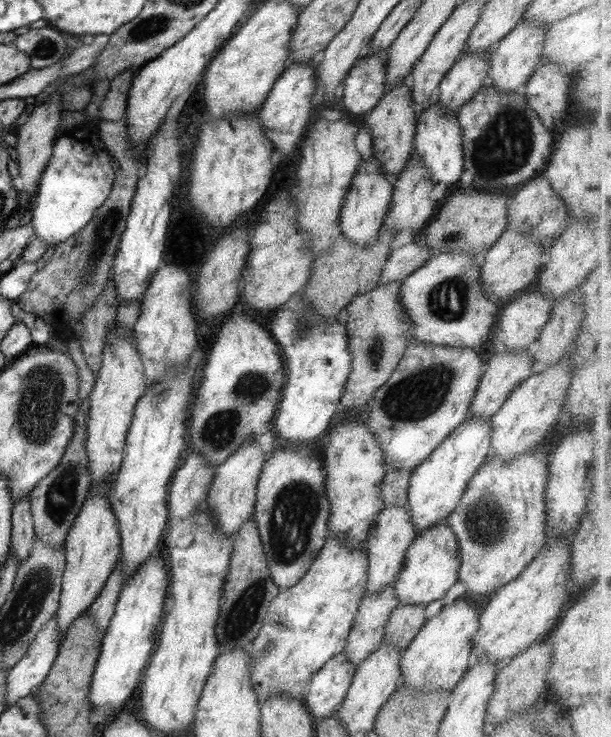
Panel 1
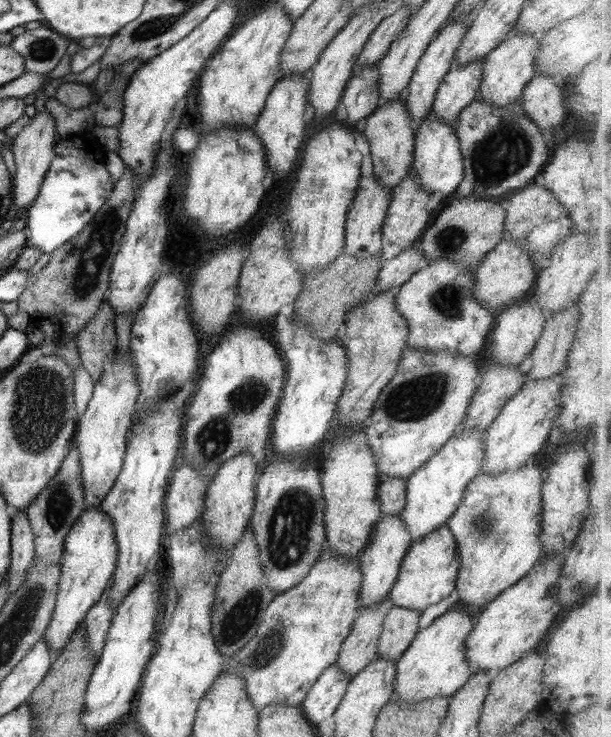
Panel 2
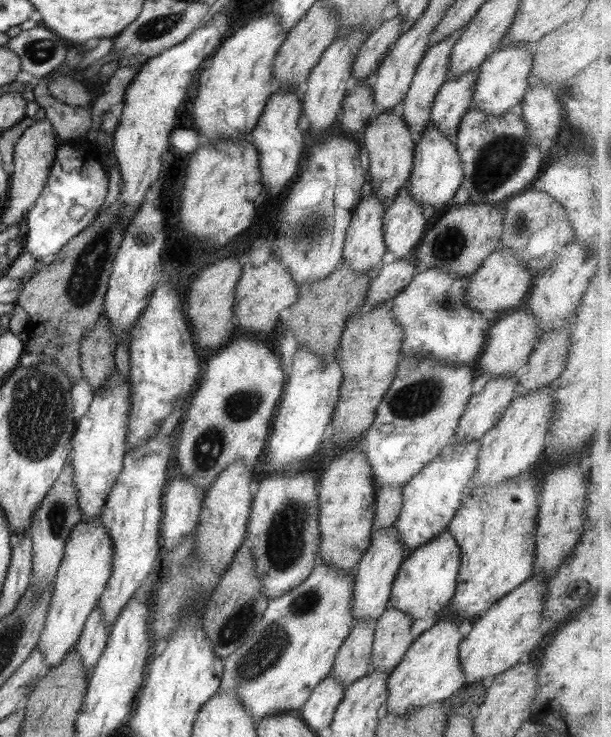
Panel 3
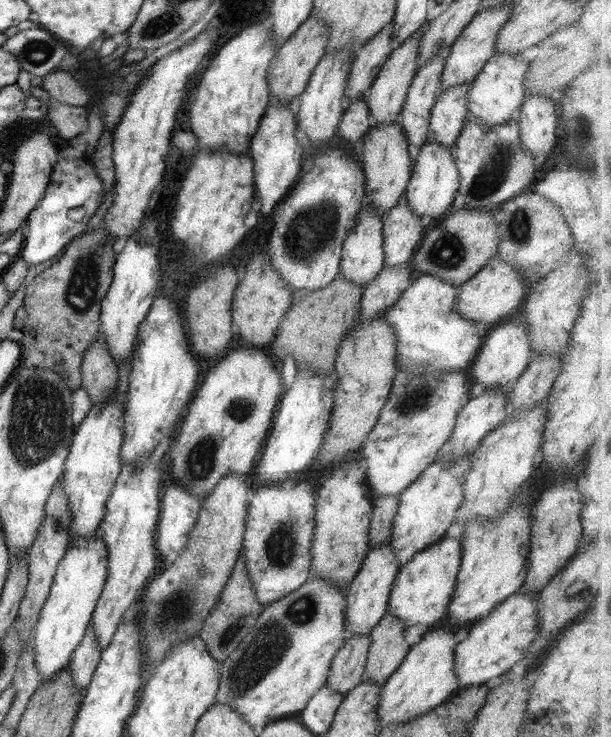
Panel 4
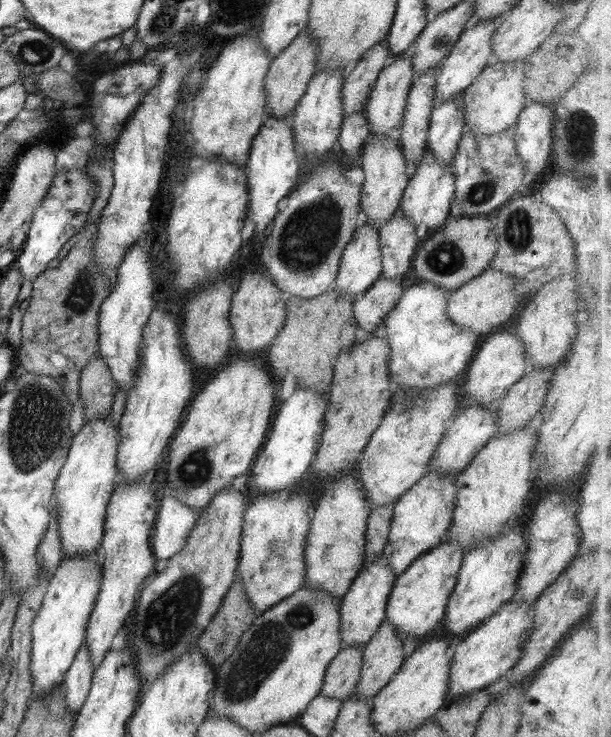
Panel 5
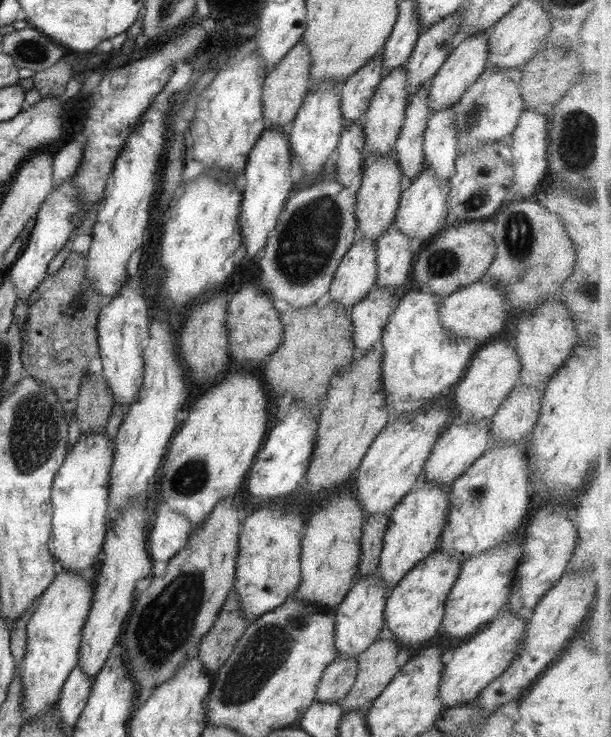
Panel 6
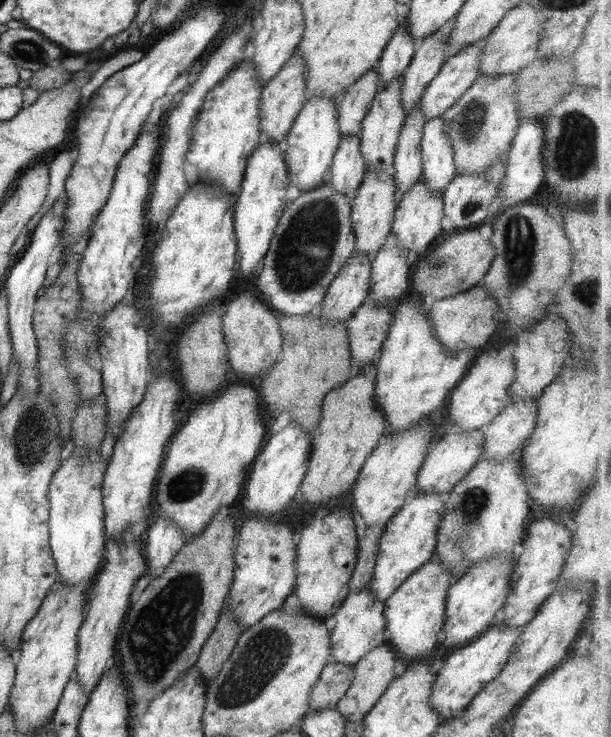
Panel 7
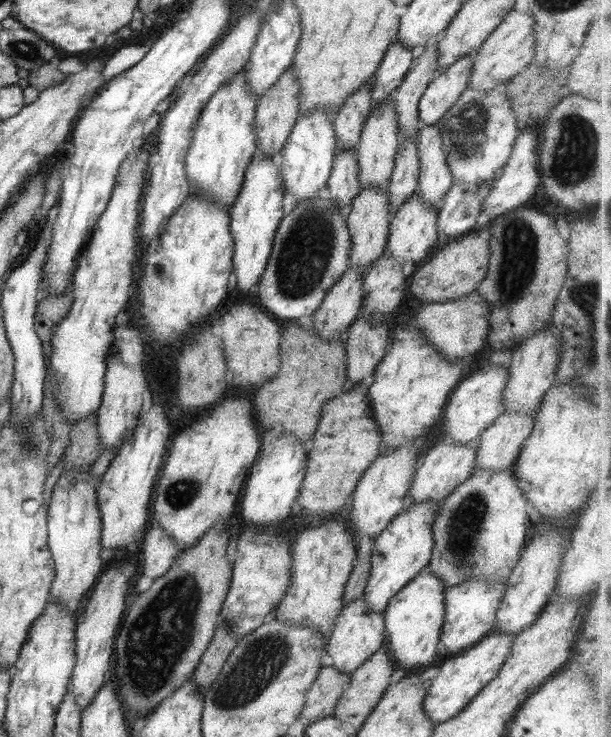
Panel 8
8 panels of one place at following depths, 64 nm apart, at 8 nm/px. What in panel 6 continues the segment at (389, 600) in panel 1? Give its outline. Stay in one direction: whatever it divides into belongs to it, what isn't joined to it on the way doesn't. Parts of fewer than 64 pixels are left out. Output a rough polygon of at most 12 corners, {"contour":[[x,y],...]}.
{"contour":[[337,656],[324,669],[316,699],[338,703],[352,688],[356,658]]}

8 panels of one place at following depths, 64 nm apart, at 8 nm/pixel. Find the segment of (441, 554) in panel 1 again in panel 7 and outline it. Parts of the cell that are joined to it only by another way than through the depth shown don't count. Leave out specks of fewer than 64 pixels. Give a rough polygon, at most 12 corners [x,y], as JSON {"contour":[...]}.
{"contour":[[433,555],[385,600],[388,643],[435,656],[454,574]]}

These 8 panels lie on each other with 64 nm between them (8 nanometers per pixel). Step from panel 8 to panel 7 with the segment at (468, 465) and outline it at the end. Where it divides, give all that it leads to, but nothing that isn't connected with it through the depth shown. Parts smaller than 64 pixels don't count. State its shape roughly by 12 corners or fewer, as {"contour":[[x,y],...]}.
{"contour":[[446,434],[426,454],[415,492],[451,491],[482,459],[484,436]]}

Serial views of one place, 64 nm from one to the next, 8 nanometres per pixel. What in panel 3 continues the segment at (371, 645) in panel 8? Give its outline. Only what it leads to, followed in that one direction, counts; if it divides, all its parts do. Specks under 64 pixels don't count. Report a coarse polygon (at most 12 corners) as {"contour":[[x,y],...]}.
{"contour":[[396,526],[373,530],[354,572],[352,616],[378,620],[404,560]]}

